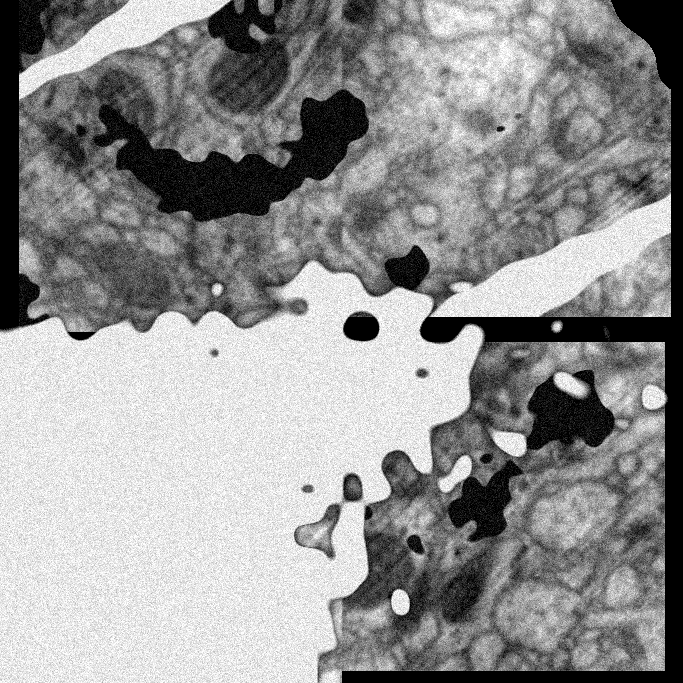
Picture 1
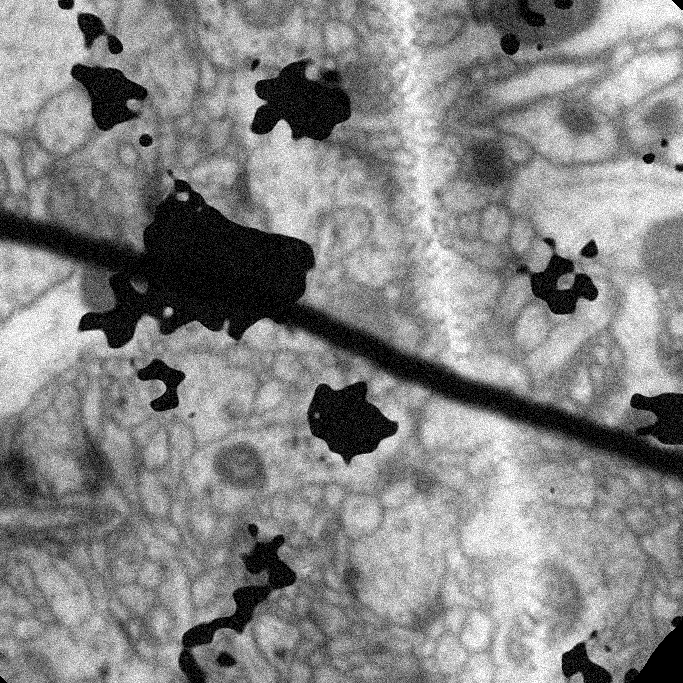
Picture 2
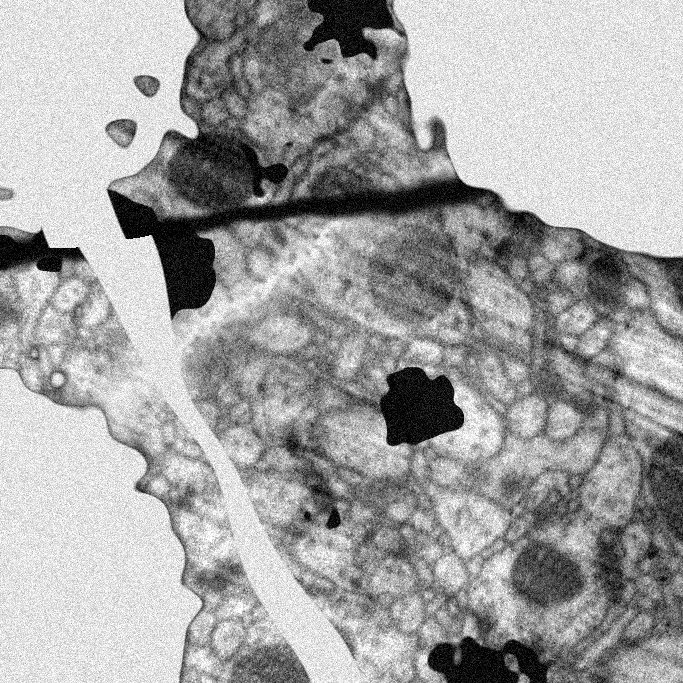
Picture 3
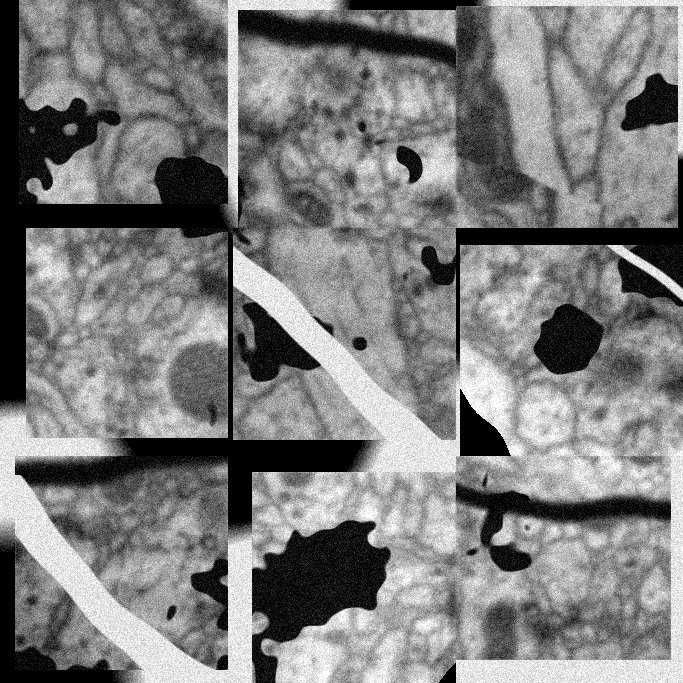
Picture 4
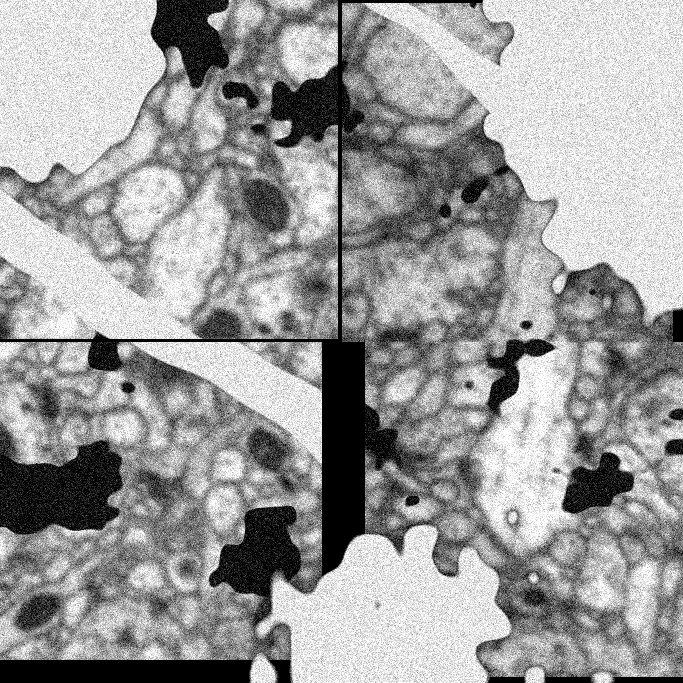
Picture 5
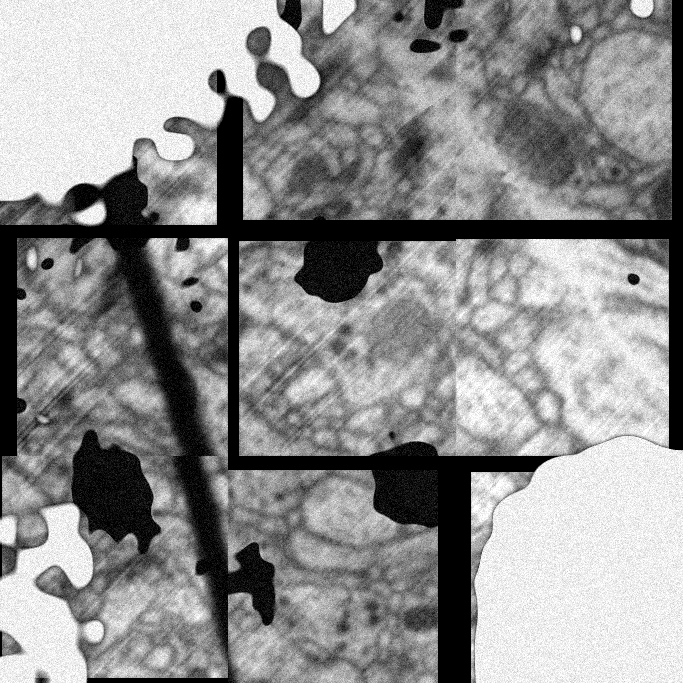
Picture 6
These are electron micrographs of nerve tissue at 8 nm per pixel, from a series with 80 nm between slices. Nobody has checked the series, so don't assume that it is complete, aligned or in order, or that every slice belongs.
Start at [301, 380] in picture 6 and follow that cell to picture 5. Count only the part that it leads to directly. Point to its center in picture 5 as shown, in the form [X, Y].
[44, 322]

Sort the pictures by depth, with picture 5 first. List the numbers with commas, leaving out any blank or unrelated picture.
5, 4, 6, 2, 3, 1

